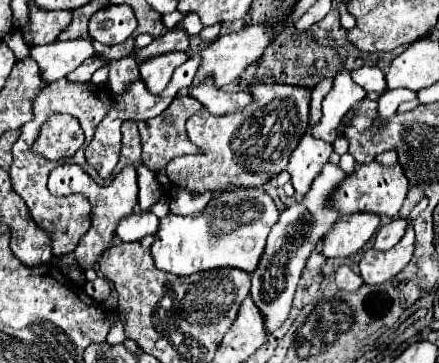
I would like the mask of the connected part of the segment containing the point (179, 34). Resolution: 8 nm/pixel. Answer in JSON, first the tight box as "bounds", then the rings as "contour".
{"bounds":[137,26,189,62],"contour":[[[175,26],[173,30],[167,30],[161,36],[157,36],[147,48],[139,50],[137,58],[143,62],[151,56],[159,56],[159,54],[175,52],[175,50],[187,50],[187,48],[189,48],[189,34],[183,32],[183,28]]]}

